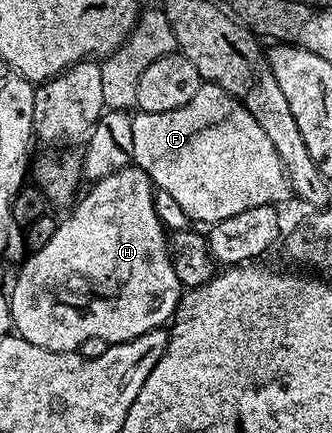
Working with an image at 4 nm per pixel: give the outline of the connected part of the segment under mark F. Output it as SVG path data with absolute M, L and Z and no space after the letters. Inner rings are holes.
M204 83L197 95L193 95L189 103L185 103L185 107L160 113L136 112L131 122L132 162L149 175L155 189L169 191L169 195L177 199L181 211L185 211L185 215L189 215L192 222L204 221L204 226L210 227L221 219L229 219L229 215L241 215L241 211L249 211L249 207L275 205L292 196L287 175L283 172L283 164L277 151L273 151L273 143L269 143L269 135L261 131L257 119L249 115L241 102L228 95L221 87Z

